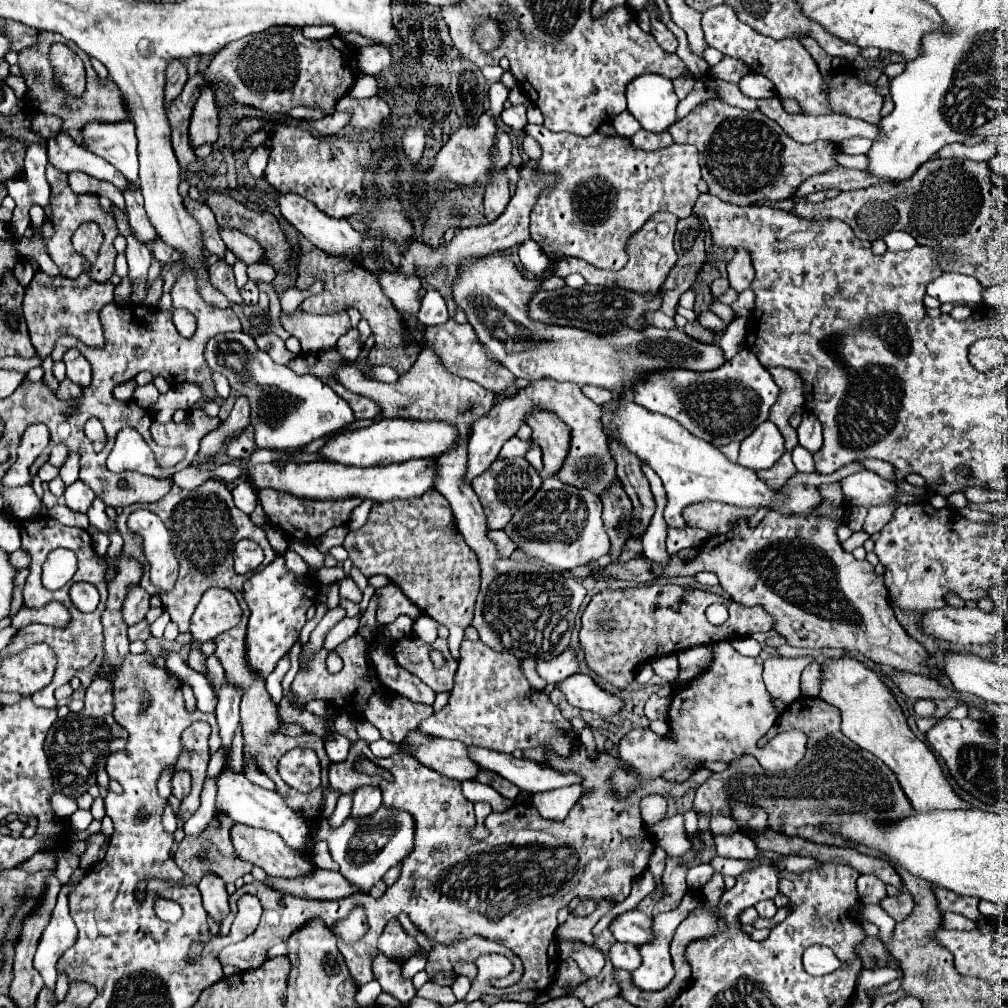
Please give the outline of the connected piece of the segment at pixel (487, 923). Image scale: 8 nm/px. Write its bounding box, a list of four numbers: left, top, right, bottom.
[219,740,711,994]

